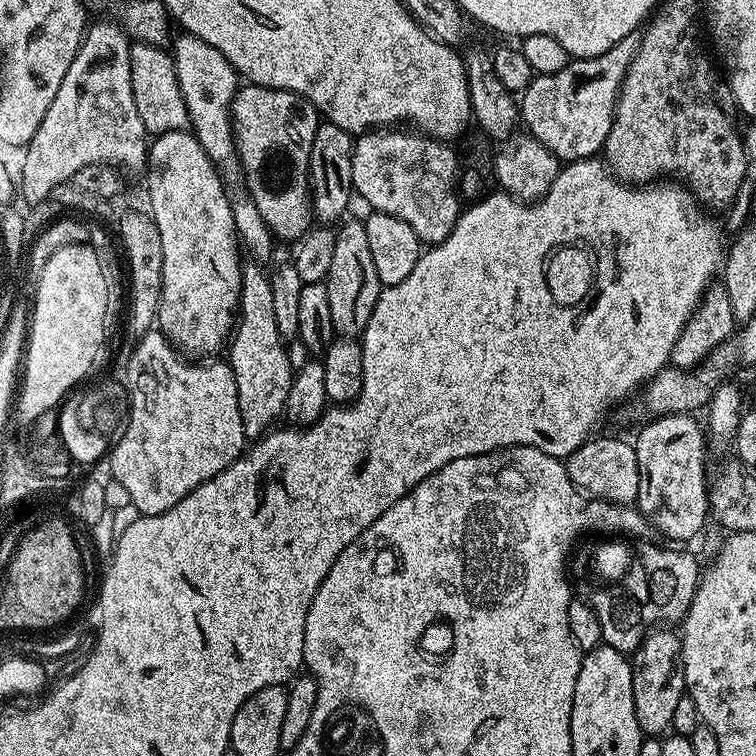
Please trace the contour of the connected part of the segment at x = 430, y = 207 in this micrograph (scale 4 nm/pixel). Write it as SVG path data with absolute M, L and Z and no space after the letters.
M369 130L363 134L355 137L352 145L352 186L357 197L360 196L369 205L369 209L385 212L394 218L402 218L402 222L406 222L406 226L410 226L410 230L414 230L414 234L425 245L431 246L433 244L441 244L444 239L449 236L454 230L454 226L458 222L462 211L462 197L457 189L458 177L458 152L451 143L443 140L438 140L434 136L425 136L416 130L404 130L408 132L396 132L400 130Z

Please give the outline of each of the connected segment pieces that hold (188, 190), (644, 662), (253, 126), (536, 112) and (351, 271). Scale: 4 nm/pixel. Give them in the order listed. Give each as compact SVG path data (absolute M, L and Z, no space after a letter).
M191 131L167 132L155 137L151 141L146 161L146 173L148 172L148 204L152 220L157 224L158 231L162 236L162 290L160 291L160 305L156 311L156 324L159 331L164 333L165 338L171 343L172 347L179 350L185 357L192 358L199 350L200 344L208 344L211 340L227 341L231 337L238 319L238 309L240 306L240 287L242 286L242 245L236 235L234 226L234 214L230 210L228 201L228 189L216 167L212 165L212 159L202 150L198 138L193 136Z
M653 630L645 636L639 648L631 653L632 681L634 682L634 714L638 718L641 733L648 738L660 738L672 727L674 710L678 707L678 698L686 695L684 690L684 667L680 661L680 637L674 631Z
M248 84L237 91L232 103L232 133L236 135L244 184L277 241L295 242L313 227L312 178L308 171L314 134L321 123L314 105L288 88Z
M640 36L622 38L618 46L585 60L573 59L558 74L535 75L519 101L525 129L560 162L593 159L603 149L614 122L616 100L626 70L640 45Z
M361 219L343 221L337 229L334 246L333 261L327 271L324 283L329 295L331 322L337 335L353 338L363 335L369 324L370 316L382 291L382 285L374 268L374 260L371 257L370 242L364 223Z

